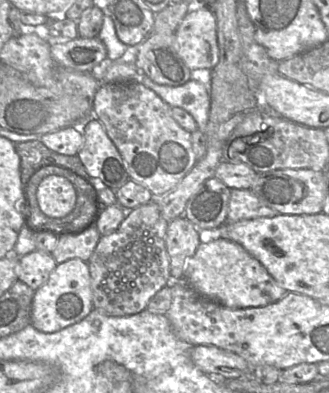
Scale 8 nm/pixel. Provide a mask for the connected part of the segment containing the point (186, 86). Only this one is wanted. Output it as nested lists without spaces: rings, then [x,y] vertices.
[[[139,70],[138,80],[135,81],[153,90],[169,106],[180,107],[187,111],[195,119],[198,130],[205,132],[211,106],[208,80],[198,82],[190,79],[180,86],[161,85]]]

